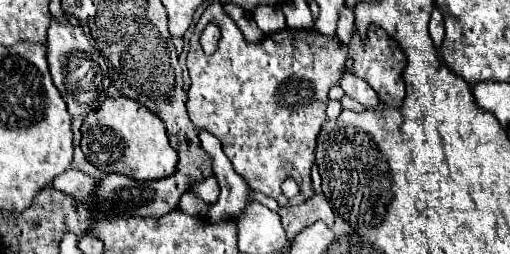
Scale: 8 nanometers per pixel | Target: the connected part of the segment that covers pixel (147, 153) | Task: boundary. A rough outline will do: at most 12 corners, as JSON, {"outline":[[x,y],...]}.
{"outline":[[108,97],[80,147],[104,173],[152,181],[176,171],[164,123]]}

